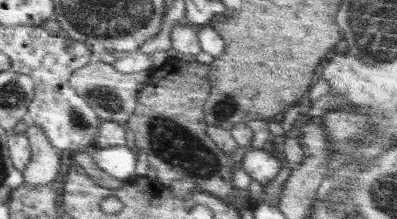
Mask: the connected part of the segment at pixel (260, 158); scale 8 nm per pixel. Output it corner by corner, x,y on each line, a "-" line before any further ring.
251,145
241,149
238,157
241,158
243,169
252,179
261,186
267,186
281,170
281,160
271,156
265,150
253,150

